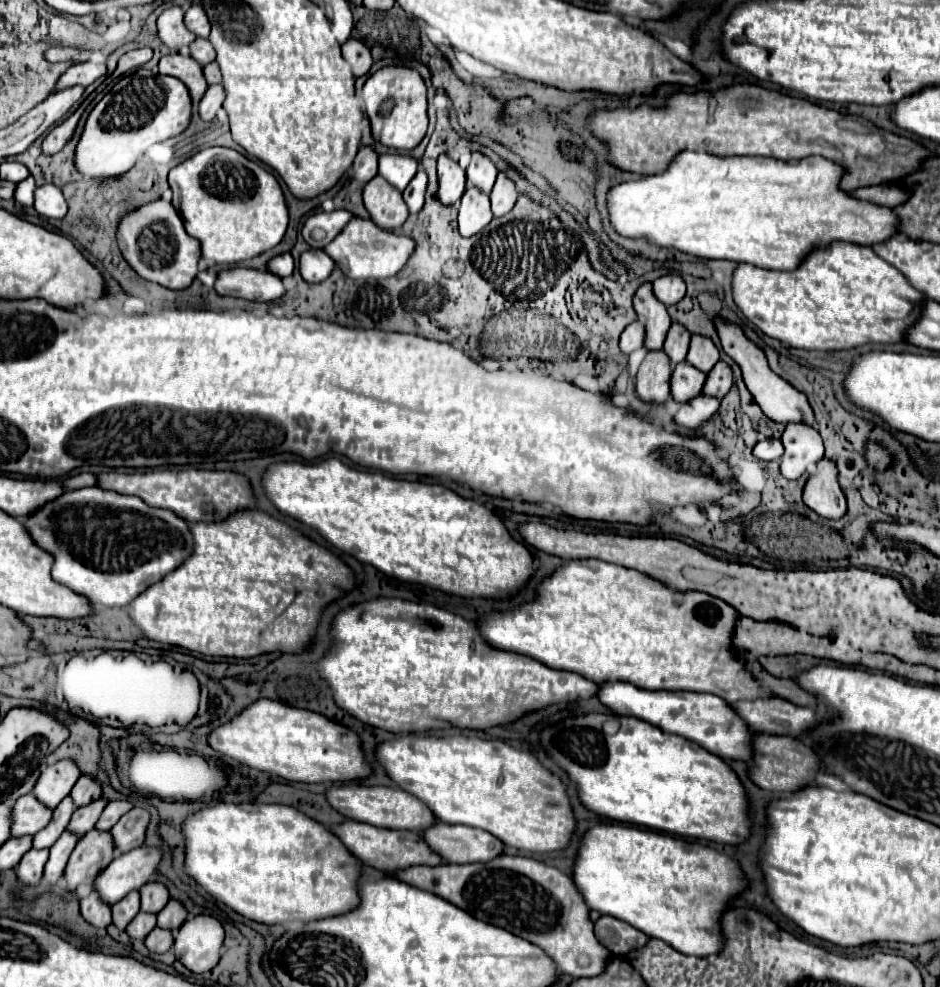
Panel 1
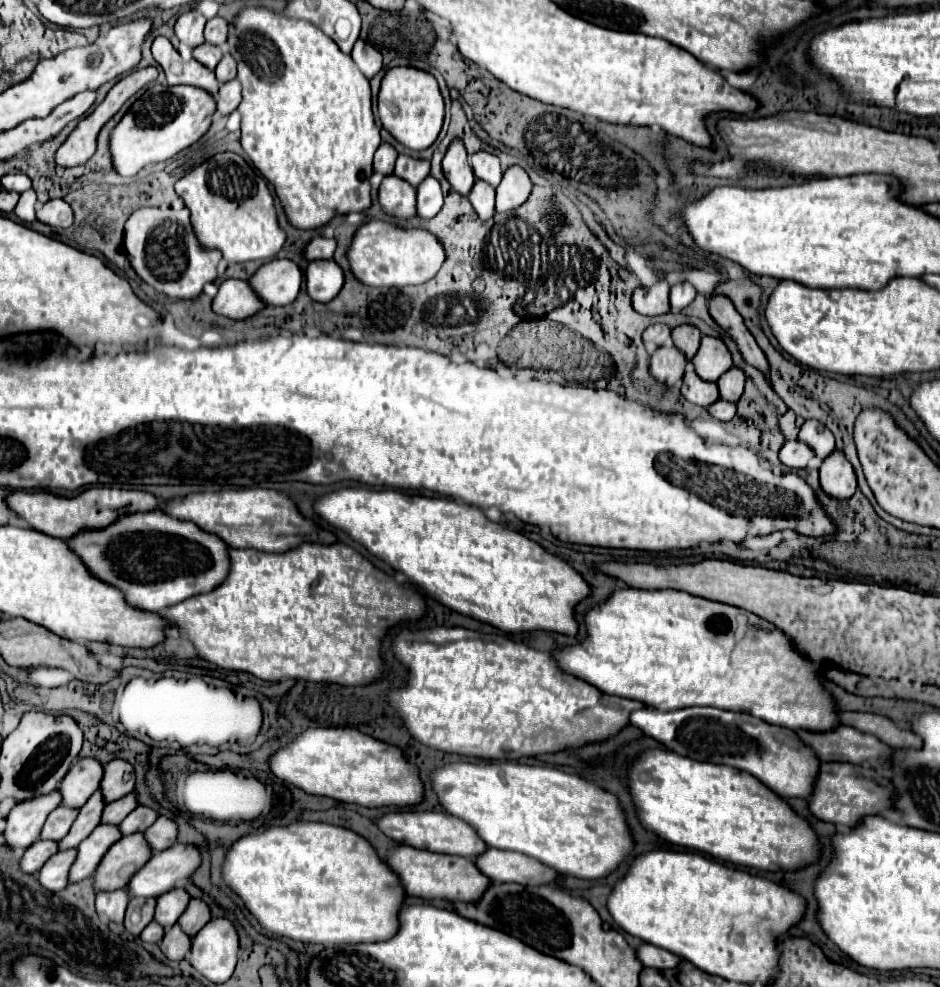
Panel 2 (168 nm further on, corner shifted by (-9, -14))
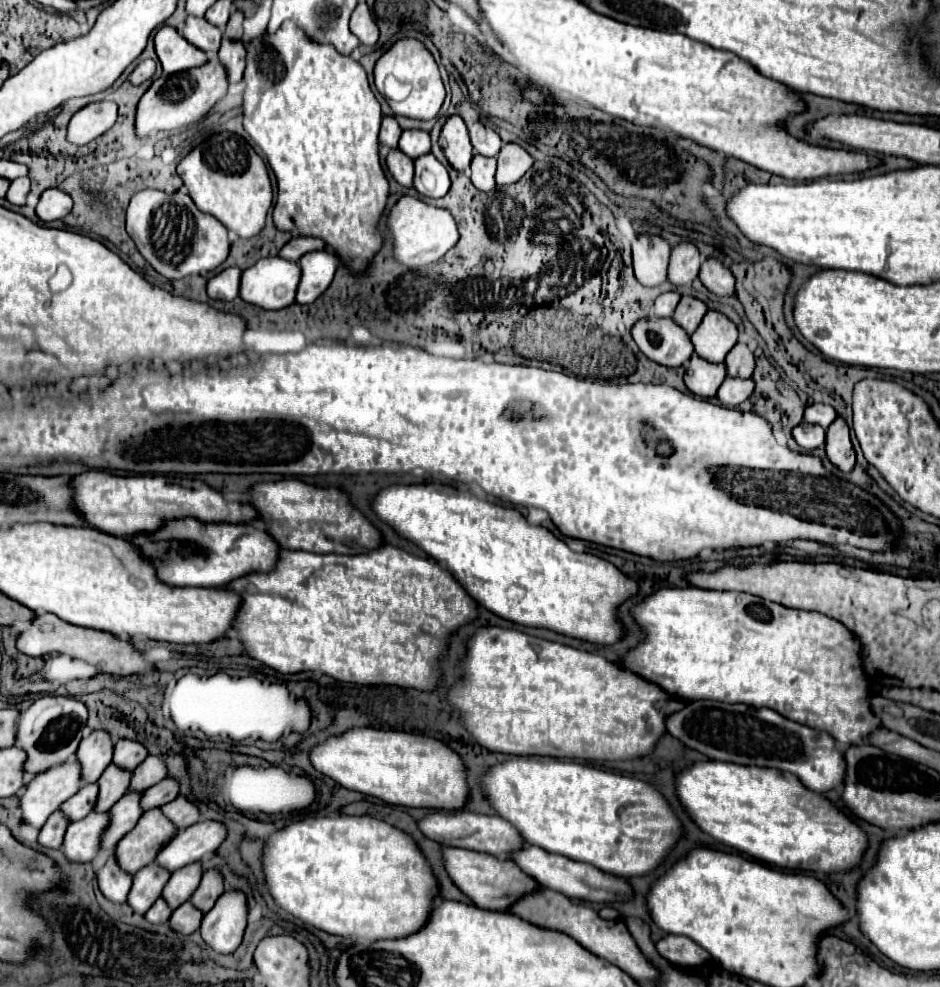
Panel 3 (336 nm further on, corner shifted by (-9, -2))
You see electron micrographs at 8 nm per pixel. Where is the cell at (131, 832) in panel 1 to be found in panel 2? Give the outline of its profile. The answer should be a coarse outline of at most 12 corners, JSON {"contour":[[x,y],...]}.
{"contour":[[166,816],[144,832],[144,840],[156,852],[170,848],[178,834]]}

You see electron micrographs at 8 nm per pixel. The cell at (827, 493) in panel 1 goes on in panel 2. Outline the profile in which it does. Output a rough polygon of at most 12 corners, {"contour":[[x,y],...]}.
{"contour":[[842,452],[820,466],[820,486],[836,500],[856,492],[856,474]]}

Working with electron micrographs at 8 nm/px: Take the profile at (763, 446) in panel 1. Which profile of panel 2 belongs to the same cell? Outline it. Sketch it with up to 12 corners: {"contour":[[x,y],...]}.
{"contour":[[794,440],[782,446],[778,458],[784,466],[806,468],[814,452]]}

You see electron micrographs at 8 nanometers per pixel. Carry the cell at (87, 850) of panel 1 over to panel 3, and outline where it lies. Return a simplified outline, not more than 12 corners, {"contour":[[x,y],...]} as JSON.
{"contour":[[160,808],[144,812],[116,846],[118,864],[136,874],[168,844],[174,824]]}

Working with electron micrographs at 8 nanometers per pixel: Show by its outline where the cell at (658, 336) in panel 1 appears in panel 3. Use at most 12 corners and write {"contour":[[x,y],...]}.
{"contour":[[654,234],[632,240],[636,278],[666,280],[670,244]]}

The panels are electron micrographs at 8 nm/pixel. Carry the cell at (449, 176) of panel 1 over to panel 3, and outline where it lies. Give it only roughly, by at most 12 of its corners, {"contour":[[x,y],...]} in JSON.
{"contour":[[458,114],[442,126],[440,148],[454,170],[470,168],[472,144]]}

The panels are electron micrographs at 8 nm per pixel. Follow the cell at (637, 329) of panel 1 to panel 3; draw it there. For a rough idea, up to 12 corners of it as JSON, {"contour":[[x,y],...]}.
{"contour":[[678,292],[656,298],[656,318],[672,316],[680,298]]}

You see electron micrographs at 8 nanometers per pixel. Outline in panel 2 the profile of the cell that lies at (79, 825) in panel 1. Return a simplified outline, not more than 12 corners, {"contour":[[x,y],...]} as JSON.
{"contour":[[134,794],[106,804],[100,824],[120,824],[138,804]]}

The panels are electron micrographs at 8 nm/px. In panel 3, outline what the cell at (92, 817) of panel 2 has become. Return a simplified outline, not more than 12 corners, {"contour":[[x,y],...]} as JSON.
{"contour":[[110,764],[94,810],[108,812],[128,792],[132,770]]}

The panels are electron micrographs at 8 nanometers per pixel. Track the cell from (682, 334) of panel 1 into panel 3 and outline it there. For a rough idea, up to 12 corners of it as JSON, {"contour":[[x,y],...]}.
{"contour":[[682,296],[672,318],[688,334],[700,326],[708,306]]}

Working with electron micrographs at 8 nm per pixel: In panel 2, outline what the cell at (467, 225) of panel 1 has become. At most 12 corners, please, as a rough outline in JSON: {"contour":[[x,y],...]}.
{"contour":[[476,180],[468,200],[482,222],[494,216],[494,188]]}

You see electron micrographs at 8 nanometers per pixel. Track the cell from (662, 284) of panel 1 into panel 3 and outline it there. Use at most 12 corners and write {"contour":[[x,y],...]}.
{"contour":[[690,242],[672,248],[668,280],[690,286],[700,272],[700,252]]}

